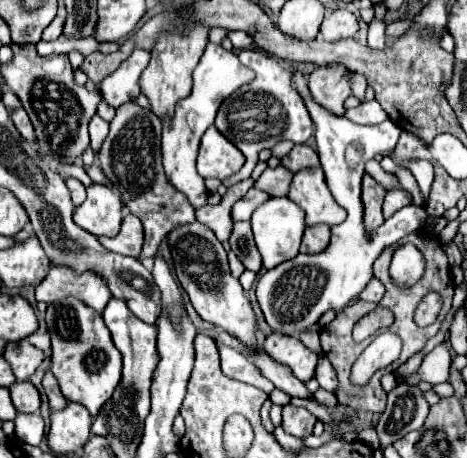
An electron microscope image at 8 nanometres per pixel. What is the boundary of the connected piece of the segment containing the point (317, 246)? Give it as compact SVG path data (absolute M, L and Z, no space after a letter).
M317 224L317 226L307 226L301 242L301 252L305 254L317 254L327 248L329 244L329 226L327 224Z

